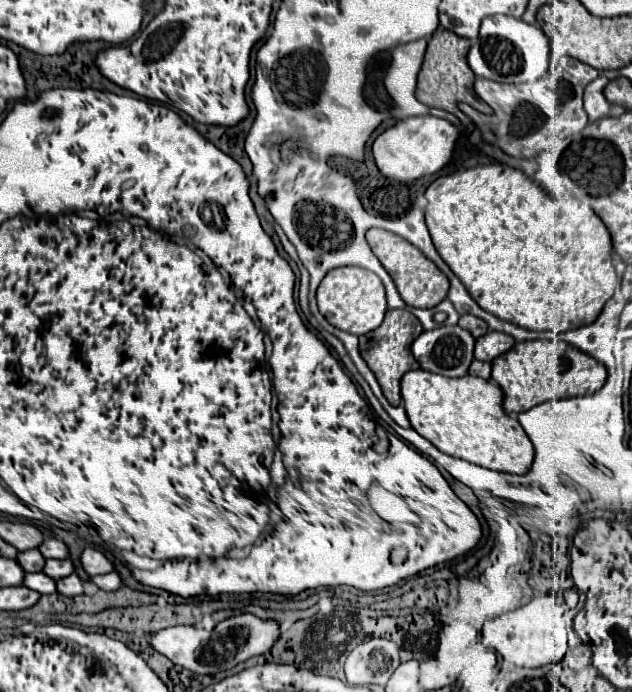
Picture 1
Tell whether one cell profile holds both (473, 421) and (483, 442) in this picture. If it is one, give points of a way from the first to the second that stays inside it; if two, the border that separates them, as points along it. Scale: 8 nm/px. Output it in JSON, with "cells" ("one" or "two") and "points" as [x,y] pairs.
{"cells":"one","points":[[475,433]]}

